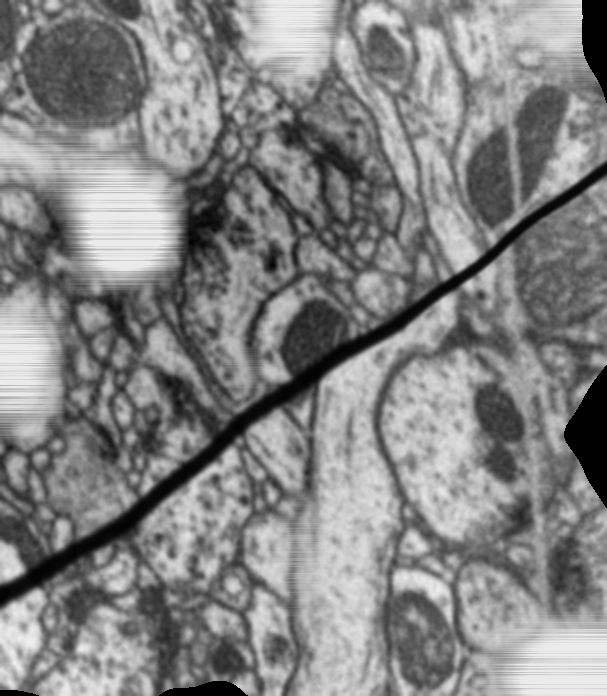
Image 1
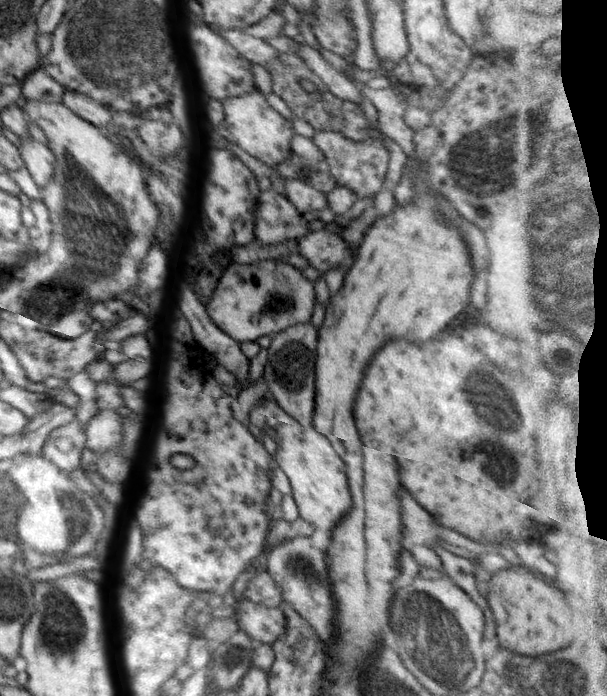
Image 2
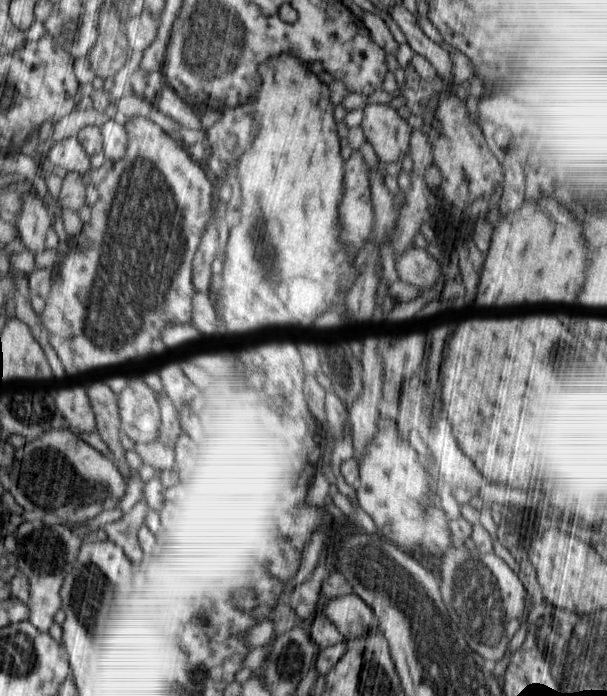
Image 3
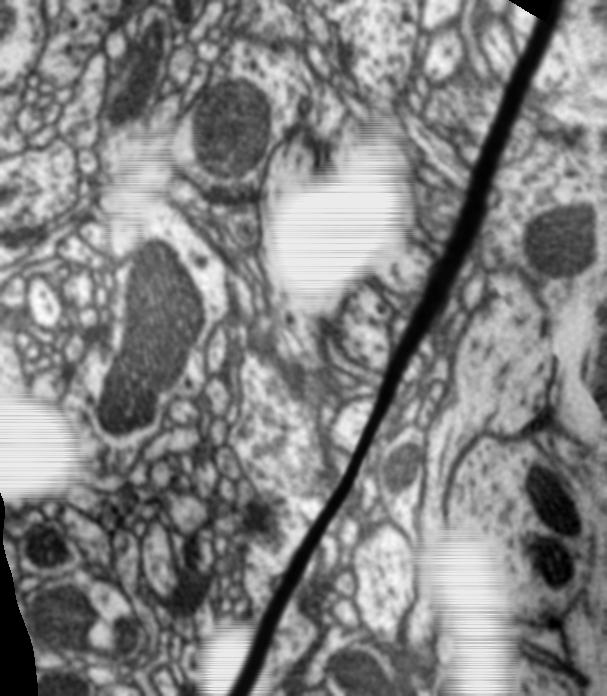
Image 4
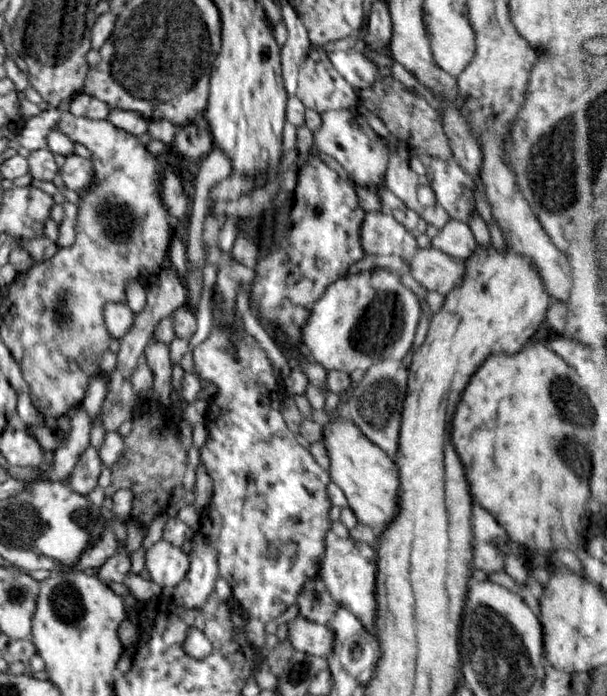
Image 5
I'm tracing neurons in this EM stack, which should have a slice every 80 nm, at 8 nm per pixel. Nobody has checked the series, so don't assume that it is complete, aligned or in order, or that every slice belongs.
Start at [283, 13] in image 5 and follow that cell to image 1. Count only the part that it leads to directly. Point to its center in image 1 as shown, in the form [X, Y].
[235, 77]

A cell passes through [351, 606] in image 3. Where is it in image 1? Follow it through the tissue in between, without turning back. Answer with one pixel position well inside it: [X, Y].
[223, 623]

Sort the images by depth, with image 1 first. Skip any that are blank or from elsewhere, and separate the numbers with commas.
1, 5, 2, 4, 3

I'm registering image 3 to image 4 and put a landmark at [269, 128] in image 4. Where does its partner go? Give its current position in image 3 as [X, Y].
[255, 38]

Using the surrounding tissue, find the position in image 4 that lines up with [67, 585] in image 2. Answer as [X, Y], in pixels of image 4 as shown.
[122, 688]

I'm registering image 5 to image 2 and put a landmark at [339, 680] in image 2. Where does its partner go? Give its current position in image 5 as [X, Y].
[396, 693]

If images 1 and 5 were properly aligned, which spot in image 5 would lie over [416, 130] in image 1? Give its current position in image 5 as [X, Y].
[484, 119]

